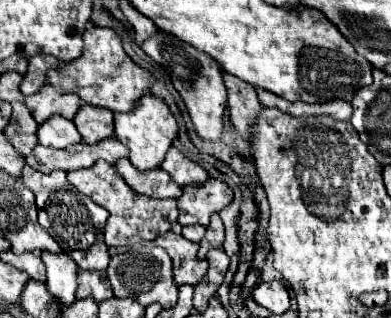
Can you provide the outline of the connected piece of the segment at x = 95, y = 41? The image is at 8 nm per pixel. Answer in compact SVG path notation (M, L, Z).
M91 27L83 33L83 53L75 61L61 63L57 69L47 71L47 81L61 91L73 91L81 97L83 103L105 107L111 111L131 111L137 99L153 85L153 75L131 61L131 57L123 51L121 39L113 29L107 27Z

